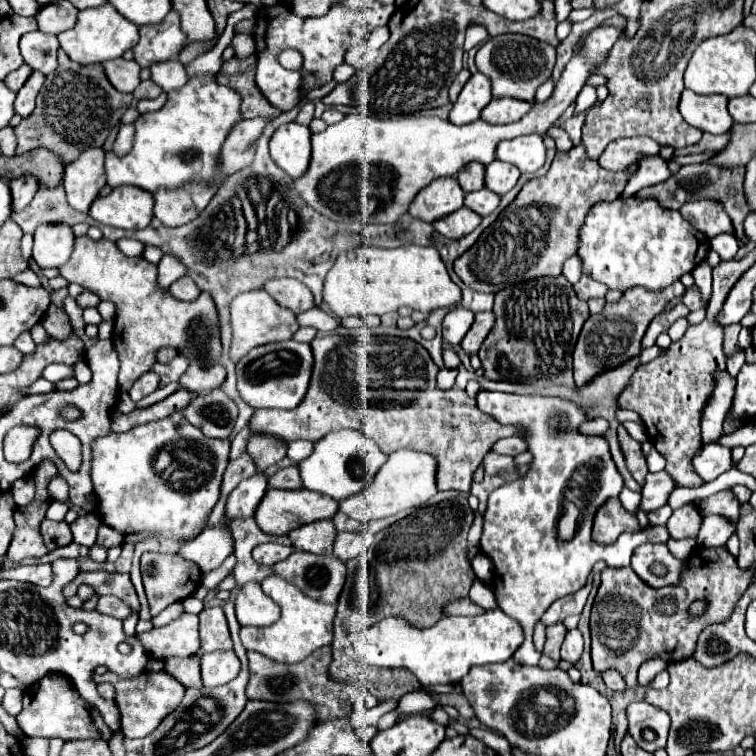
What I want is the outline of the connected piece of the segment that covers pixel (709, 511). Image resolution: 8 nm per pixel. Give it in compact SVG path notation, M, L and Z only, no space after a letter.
M724 489L716 495L710 495L706 499L700 501L698 511L706 517L706 515L720 515L726 517L728 521L736 521L738 519L738 501L736 497L730 493L730 489Z

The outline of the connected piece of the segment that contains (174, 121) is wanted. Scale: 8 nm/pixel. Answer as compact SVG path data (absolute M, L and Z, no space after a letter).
M245 4L244 7L229 15L227 19L224 35L220 37L220 41L216 43L214 49L210 49L206 55L200 55L198 59L194 59L194 63L186 65L188 71L188 83L184 87L180 87L178 91L170 91L166 105L160 111L154 113L146 113L140 115L136 119L136 137L134 137L134 147L128 155L118 157L114 153L106 155L106 175L108 175L108 183L110 187L118 187L118 185L138 185L150 193L158 191L158 189L176 189L176 187L184 187L184 183L198 179L198 181L214 181L220 175L220 149L222 143L226 141L230 129L242 121L242 113L240 113L240 105L242 105L242 97L236 89L232 87L224 87L214 83L214 75L220 69L220 59L222 59L222 51L228 47L228 43L232 41L234 35L234 26L242 19L249 19L256 16L257 7L252 4Z

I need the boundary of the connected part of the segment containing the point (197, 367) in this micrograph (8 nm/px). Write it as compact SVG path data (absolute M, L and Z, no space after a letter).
M78 237L74 245L74 253L66 265L60 267L60 275L68 283L78 283L88 291L94 291L102 301L112 301L116 305L114 315L114 331L112 331L112 343L120 357L120 391L126 393L130 389L130 383L134 383L140 377L140 353L158 353L162 347L174 347L178 353L184 353L190 361L190 367L186 369L184 377L180 379L180 385L194 393L208 393L222 385L226 379L224 365L218 363L222 355L222 343L220 343L220 319L216 311L216 303L210 293L200 293L194 301L180 301L170 295L170 291L162 291L158 287L158 271L156 265L148 263L144 257L126 257L120 253L114 241L100 239L92 241L90 237Z

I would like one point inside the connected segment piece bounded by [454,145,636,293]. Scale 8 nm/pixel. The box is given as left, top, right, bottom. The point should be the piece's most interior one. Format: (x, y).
(539, 231)

